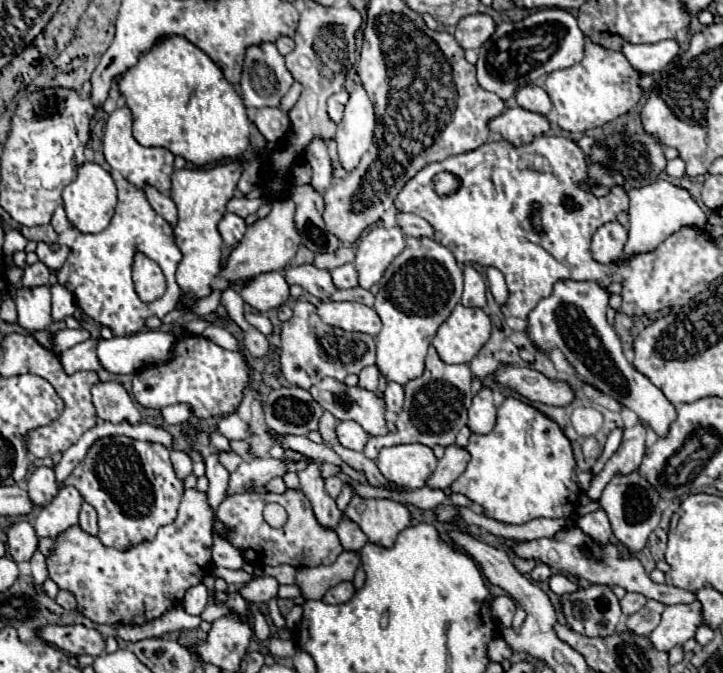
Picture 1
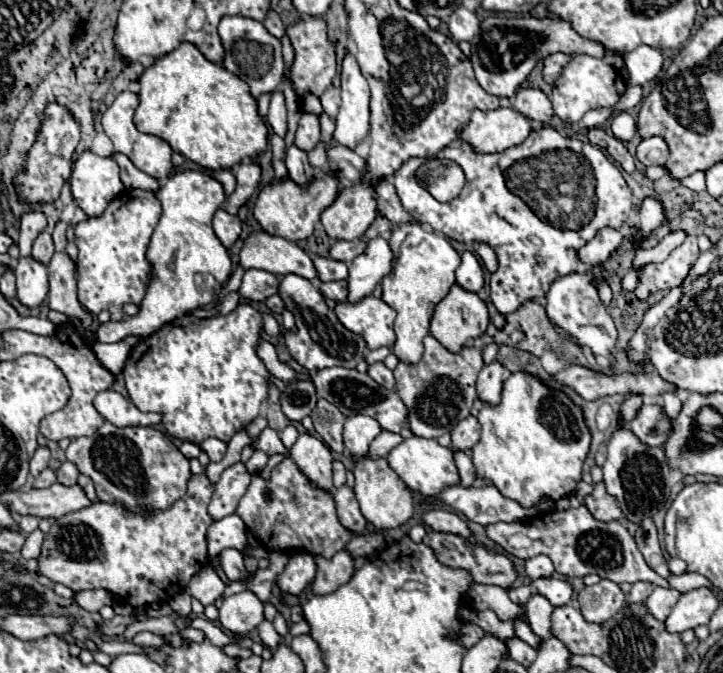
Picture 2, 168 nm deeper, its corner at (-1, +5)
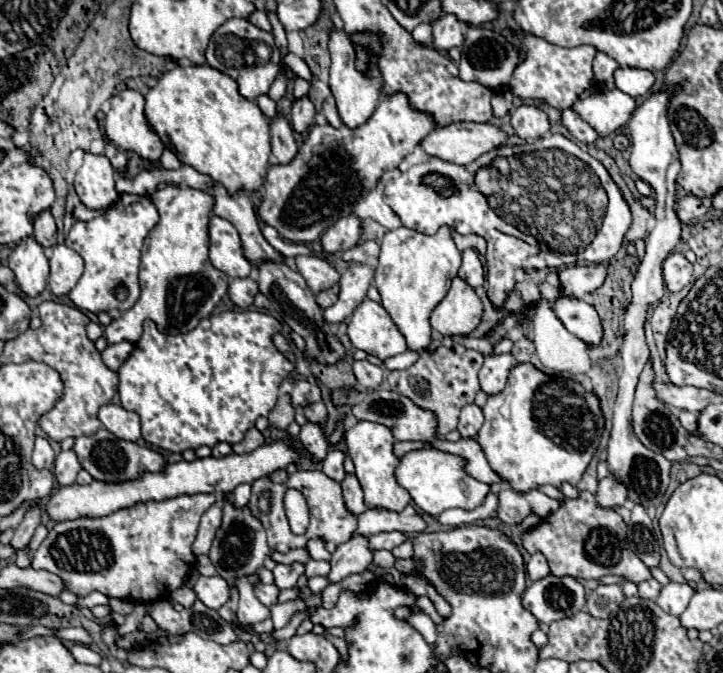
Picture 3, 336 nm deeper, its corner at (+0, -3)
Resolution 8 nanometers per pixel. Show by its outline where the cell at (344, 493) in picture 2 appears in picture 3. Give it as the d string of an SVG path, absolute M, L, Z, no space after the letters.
M347 476L347 478L341 482L341 488L343 488L343 498L345 498L347 510L349 510L353 516L363 514L367 508L365 508L365 504L363 504L363 490L361 490L357 478L355 478L355 476Z

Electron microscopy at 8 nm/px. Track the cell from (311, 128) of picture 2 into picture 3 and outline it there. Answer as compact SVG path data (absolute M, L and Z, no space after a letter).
M309 98L295 100L293 102L293 118L291 118L291 124L293 124L293 130L297 134L305 134L311 128L311 124L315 122L313 116L315 116L315 108L313 108L313 104L311 104Z

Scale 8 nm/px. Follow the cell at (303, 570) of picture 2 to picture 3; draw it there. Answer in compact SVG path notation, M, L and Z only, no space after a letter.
M311 560L307 566L305 566L305 576L311 578L311 576L325 576L329 572L329 562L317 562L317 560Z

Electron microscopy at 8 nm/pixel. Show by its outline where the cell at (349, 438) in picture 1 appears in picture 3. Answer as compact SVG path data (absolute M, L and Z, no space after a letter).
M357 422L345 432L345 442L347 442L347 454L351 456L355 464L355 476L365 492L365 506L375 508L375 510L401 512L405 504L411 502L411 496L405 488L397 484L395 474L393 474L399 458L395 458L391 452L391 446L395 442L391 430L375 422Z

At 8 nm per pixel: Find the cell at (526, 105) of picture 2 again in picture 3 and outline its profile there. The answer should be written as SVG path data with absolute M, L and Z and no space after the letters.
M523 104L511 112L511 124L515 128L515 134L525 140L537 138L549 132L547 114L541 108L529 106L529 104Z

